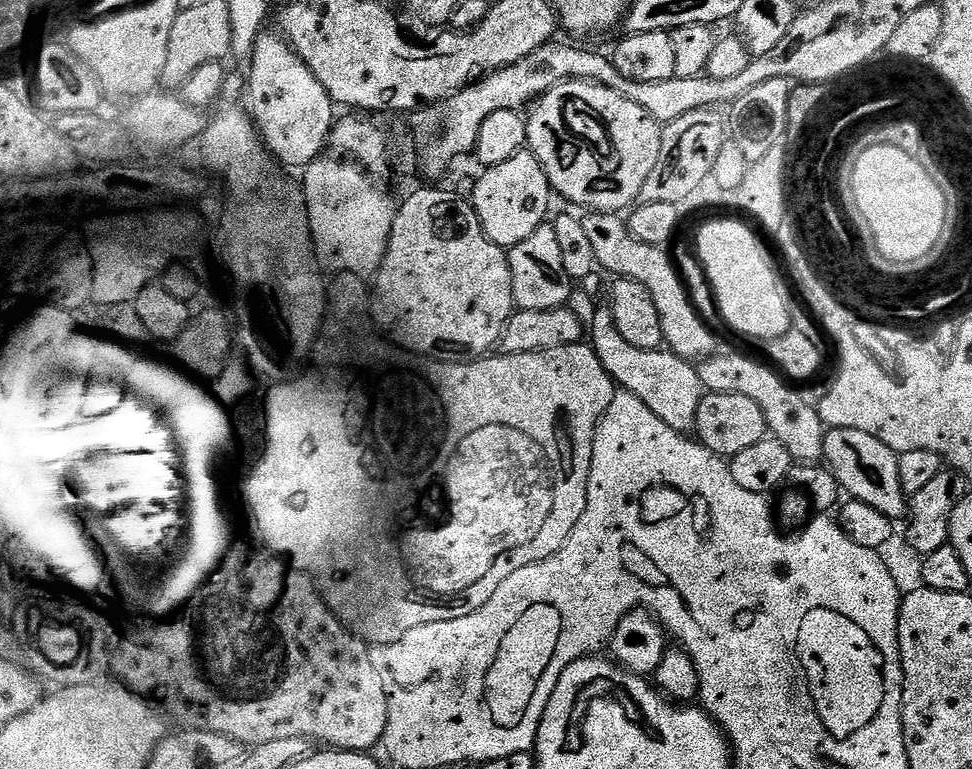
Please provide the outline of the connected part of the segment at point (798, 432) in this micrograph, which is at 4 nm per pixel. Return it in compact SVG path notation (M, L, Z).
M728 356L717 364L705 363L699 369L703 387L709 393L738 394L748 396L763 410L768 422L768 432L786 450L790 450L793 461L804 466L812 466L824 460L824 434L826 425L820 417L819 407L795 392L793 385L775 367L767 363L755 364L744 356Z

